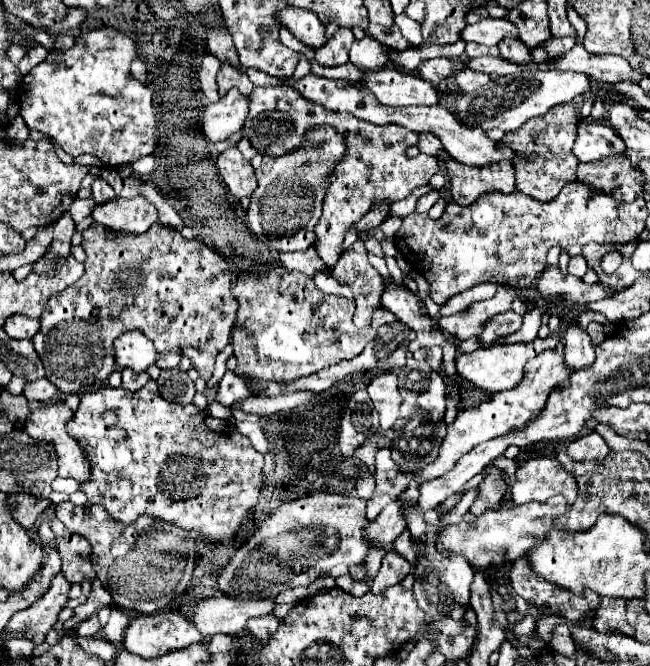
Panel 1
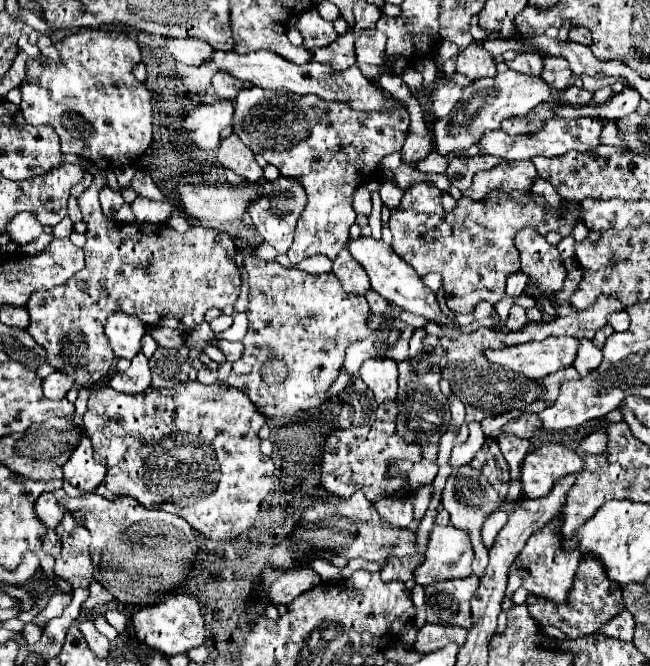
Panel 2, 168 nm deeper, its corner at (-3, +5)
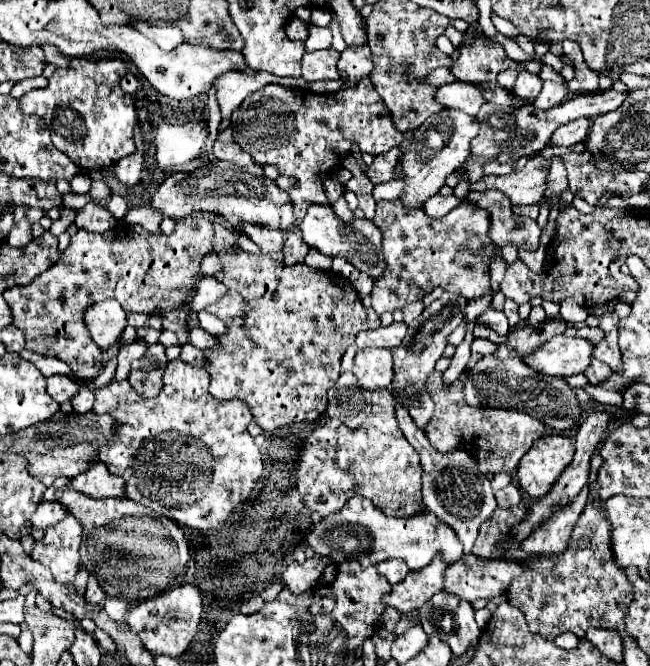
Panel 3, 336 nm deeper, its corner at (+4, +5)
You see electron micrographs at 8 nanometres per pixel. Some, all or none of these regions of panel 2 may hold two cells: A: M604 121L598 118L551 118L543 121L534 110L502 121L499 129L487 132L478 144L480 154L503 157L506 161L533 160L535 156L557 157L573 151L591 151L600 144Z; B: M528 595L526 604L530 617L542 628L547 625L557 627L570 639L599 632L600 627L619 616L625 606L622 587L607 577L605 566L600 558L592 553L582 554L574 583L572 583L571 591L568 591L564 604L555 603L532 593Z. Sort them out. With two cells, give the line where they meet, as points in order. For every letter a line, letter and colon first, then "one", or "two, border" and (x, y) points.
A: two, border (545, 122), (538, 130), (526, 134), (518, 133), (511, 135), (499, 128)
B: one

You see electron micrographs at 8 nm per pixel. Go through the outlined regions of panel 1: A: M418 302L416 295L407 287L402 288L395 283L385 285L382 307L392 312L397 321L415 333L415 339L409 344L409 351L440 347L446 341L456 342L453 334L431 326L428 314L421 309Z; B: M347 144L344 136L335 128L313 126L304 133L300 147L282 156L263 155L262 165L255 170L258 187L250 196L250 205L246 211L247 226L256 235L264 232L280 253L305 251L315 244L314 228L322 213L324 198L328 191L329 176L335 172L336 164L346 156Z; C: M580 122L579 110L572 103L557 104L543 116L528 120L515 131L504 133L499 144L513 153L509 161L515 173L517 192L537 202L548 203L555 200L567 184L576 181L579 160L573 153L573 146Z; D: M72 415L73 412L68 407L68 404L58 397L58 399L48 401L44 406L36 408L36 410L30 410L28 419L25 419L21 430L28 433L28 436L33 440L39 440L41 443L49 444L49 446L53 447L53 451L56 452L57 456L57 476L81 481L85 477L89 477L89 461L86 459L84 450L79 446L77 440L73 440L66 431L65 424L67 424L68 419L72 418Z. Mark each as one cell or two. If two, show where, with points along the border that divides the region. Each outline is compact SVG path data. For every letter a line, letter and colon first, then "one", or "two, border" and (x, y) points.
A: one
B: one
C: one
D: one

